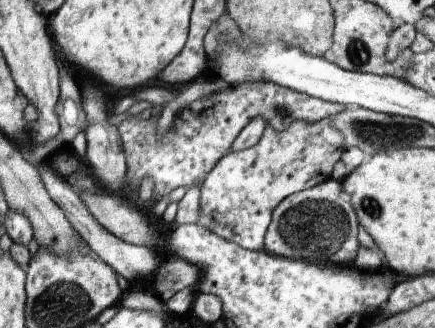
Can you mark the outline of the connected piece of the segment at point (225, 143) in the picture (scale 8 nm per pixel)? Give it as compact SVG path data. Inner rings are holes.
M255 81L229 86L188 104L177 112L172 128L157 139L157 115L148 120L130 117L118 126L126 154L126 184L138 186L145 176L155 181L154 196L161 198L178 186L191 187L205 180L216 164L232 148L233 141L245 125L257 117L265 119L275 130L287 129L295 121L308 123L331 119L347 107L309 96L274 82Z

